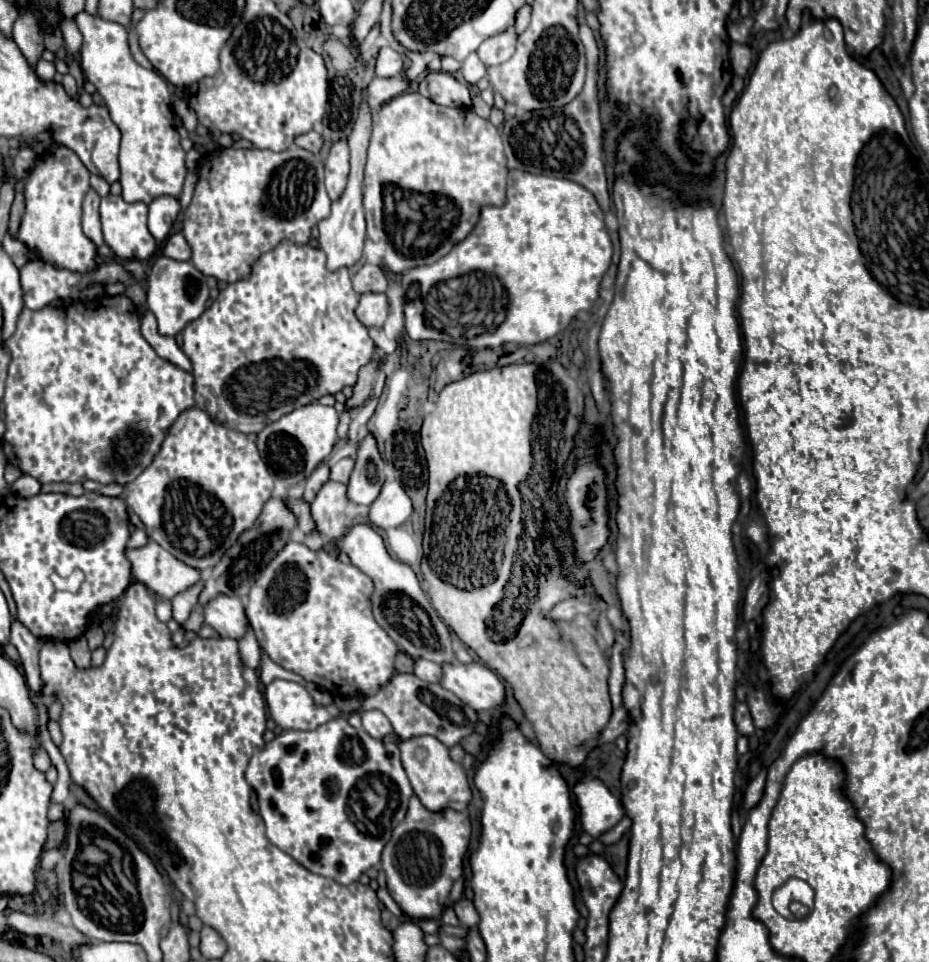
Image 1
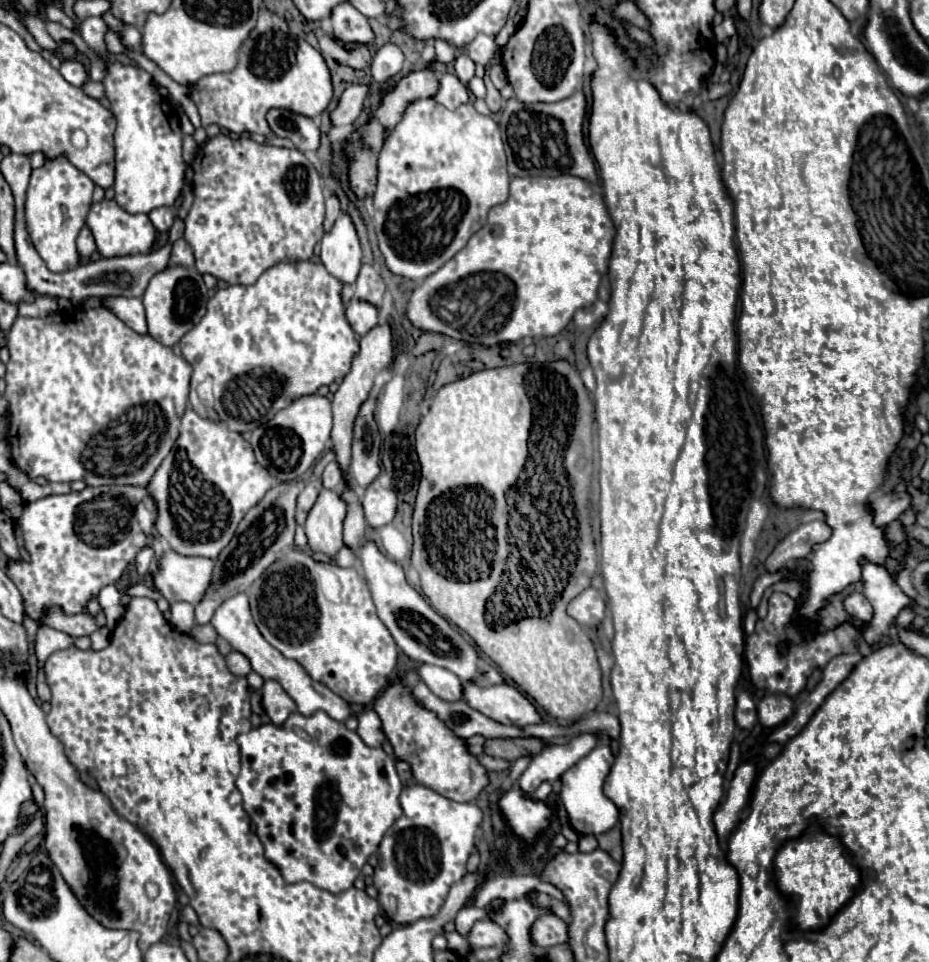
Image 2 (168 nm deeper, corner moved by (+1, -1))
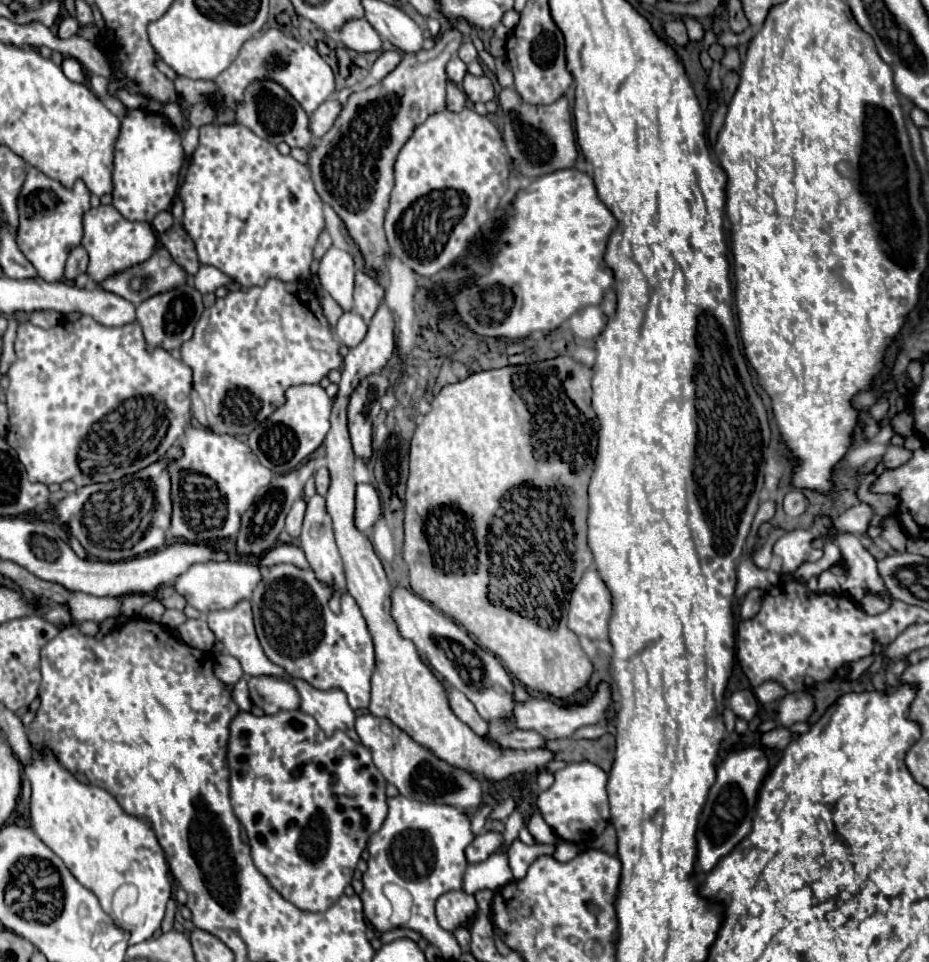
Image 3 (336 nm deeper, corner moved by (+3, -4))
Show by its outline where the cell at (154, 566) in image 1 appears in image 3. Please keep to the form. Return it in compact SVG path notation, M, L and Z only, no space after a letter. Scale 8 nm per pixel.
M209 561L209 563L191 565L173 585L175 591L179 591L189 605L199 609L201 613L209 613L215 609L229 609L239 601L249 599L253 587L257 587L259 581L261 581L261 571L255 565L241 563L241 561L225 561L225 563Z

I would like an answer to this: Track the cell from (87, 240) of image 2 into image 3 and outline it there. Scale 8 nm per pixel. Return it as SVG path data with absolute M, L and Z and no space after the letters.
M75 247L71 253L69 253L69 259L67 259L67 265L65 265L65 279L73 281L77 275L85 273L87 269L87 251L83 247Z

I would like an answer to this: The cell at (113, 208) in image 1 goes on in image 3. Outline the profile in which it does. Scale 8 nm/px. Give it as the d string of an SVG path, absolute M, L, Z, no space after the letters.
M99 205L97 209L89 209L85 213L83 223L85 223L85 235L81 245L89 255L87 275L91 277L93 283L101 283L101 279L115 275L117 271L125 271L125 267L143 263L155 251L157 235L153 227L145 221L125 219L113 205Z

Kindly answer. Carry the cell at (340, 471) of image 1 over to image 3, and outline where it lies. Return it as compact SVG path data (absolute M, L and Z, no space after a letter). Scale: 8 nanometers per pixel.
M321 465L317 471L315 471L315 487L317 487L317 493L319 495L325 495L327 489L329 489L329 471L325 465Z

